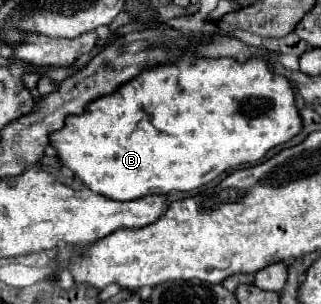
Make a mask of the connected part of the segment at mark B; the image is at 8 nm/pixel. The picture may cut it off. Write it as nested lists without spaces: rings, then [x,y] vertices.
[[[193,53],[181,55],[175,63],[163,63],[149,67],[137,75],[137,79],[131,79],[129,83],[121,85],[113,95],[101,97],[85,107],[81,115],[71,115],[65,119],[65,127],[51,135],[51,145],[57,149],[57,155],[65,167],[69,167],[91,191],[97,191],[109,199],[115,201],[133,201],[141,199],[145,195],[165,195],[169,191],[193,191],[201,185],[211,183],[215,177],[219,177],[225,171],[237,169],[241,165],[255,165],[259,163],[267,151],[275,145],[283,145],[291,141],[295,135],[299,135],[303,129],[303,119],[299,115],[297,103],[295,103],[295,89],[291,81],[285,75],[277,75],[273,69],[269,69],[269,61],[263,57],[249,57],[245,63],[237,63],[237,59],[221,57],[221,59],[203,59]]]

